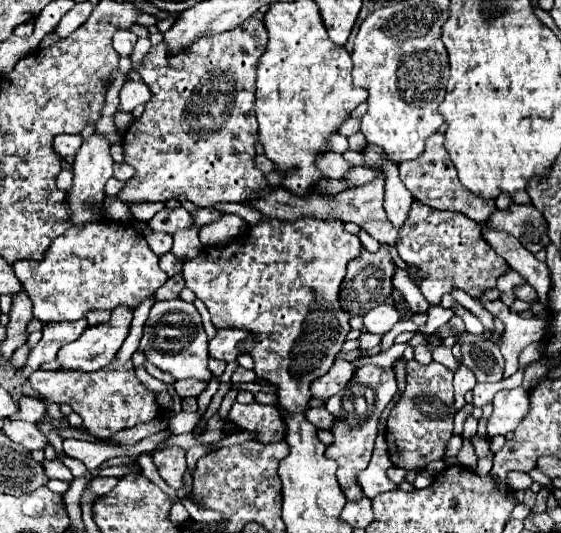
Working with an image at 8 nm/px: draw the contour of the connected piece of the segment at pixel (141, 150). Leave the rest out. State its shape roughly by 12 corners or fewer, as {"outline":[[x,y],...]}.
{"outline":[[264,24],[150,48],[122,202],[204,208],[254,166]]}

